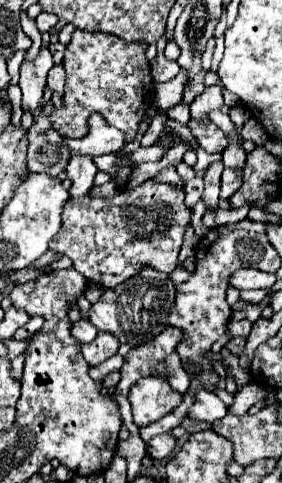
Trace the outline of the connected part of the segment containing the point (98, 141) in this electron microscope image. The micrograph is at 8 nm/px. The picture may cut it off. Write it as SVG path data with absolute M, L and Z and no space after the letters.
M94 113L88 119L90 131L83 139L63 137L65 147L71 151L71 155L105 155L115 153L125 145L125 137L119 129L111 127L101 113Z

